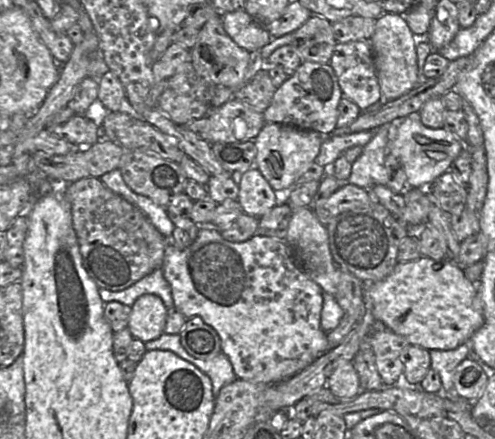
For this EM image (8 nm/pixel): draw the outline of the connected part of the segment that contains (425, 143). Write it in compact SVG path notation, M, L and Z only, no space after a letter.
M410 114L399 121L396 136L389 143L389 152L401 162L407 178L407 185L413 188L427 188L438 177L450 170L452 162L465 148L452 132L444 128L424 126L417 114Z

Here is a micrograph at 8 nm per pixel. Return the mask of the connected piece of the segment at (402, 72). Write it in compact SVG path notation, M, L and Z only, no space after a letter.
M383 13L376 20L371 42L376 73L381 89L379 101L382 105L400 98L428 80L418 68L415 37L403 15Z

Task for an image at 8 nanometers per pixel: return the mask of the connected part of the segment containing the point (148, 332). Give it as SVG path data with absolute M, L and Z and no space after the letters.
M145 294L131 306L127 328L133 338L145 343L157 339L164 333L166 317L167 308L161 298Z

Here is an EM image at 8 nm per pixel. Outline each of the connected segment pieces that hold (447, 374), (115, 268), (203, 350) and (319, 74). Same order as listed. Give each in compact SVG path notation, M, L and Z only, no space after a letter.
M469 343L460 345L453 350L429 350L431 366L439 373L442 383L442 392L454 393L454 372L456 367L468 357L470 351Z
M93 177L82 178L58 190L63 190L71 205L83 266L99 289L124 290L161 268L169 240L135 205Z
M199 316L187 319L179 336L185 351L194 358L208 360L222 352L218 333Z
M303 61L295 73L277 88L264 112L266 123L279 123L331 135L337 128L338 107L343 97L338 79L329 63Z

